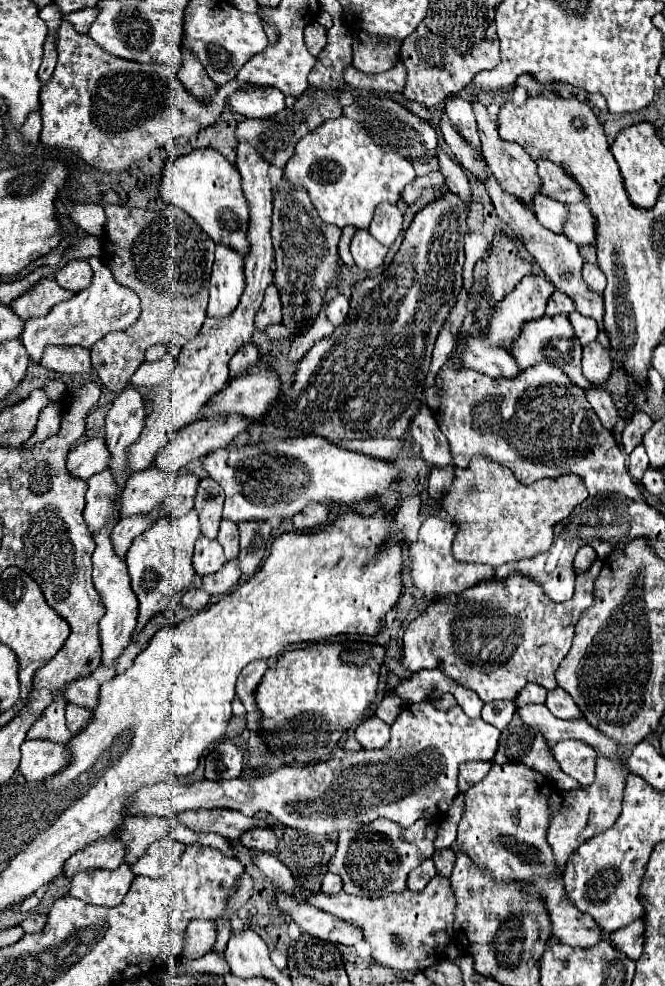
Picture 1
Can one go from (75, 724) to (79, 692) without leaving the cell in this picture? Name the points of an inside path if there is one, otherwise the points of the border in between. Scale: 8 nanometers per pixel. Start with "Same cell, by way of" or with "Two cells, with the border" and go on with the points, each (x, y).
Two cells, with the border (67, 703), (73, 703), (74, 705), (79, 705), (80, 707), (85, 707), (86, 709), (93, 710)

